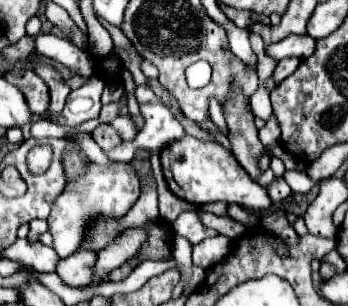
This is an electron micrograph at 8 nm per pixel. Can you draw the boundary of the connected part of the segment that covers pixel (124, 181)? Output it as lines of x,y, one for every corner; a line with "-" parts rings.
88,162
86,172
78,178
72,178
68,186
64,186
62,194
54,200
52,212
48,216
48,230
54,236
54,250
58,252
58,256
66,258
80,250
86,230
102,212
108,212
108,218
120,218
134,206
138,196
140,180
132,162
112,162
110,166

